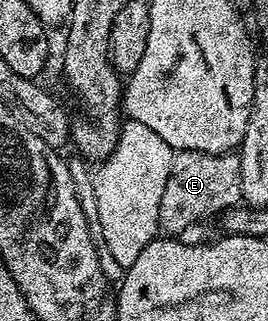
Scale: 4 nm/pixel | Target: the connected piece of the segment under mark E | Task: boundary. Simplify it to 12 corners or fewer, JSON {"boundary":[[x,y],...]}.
{"boundary":[[175,151],[159,226],[242,203],[238,154]]}

